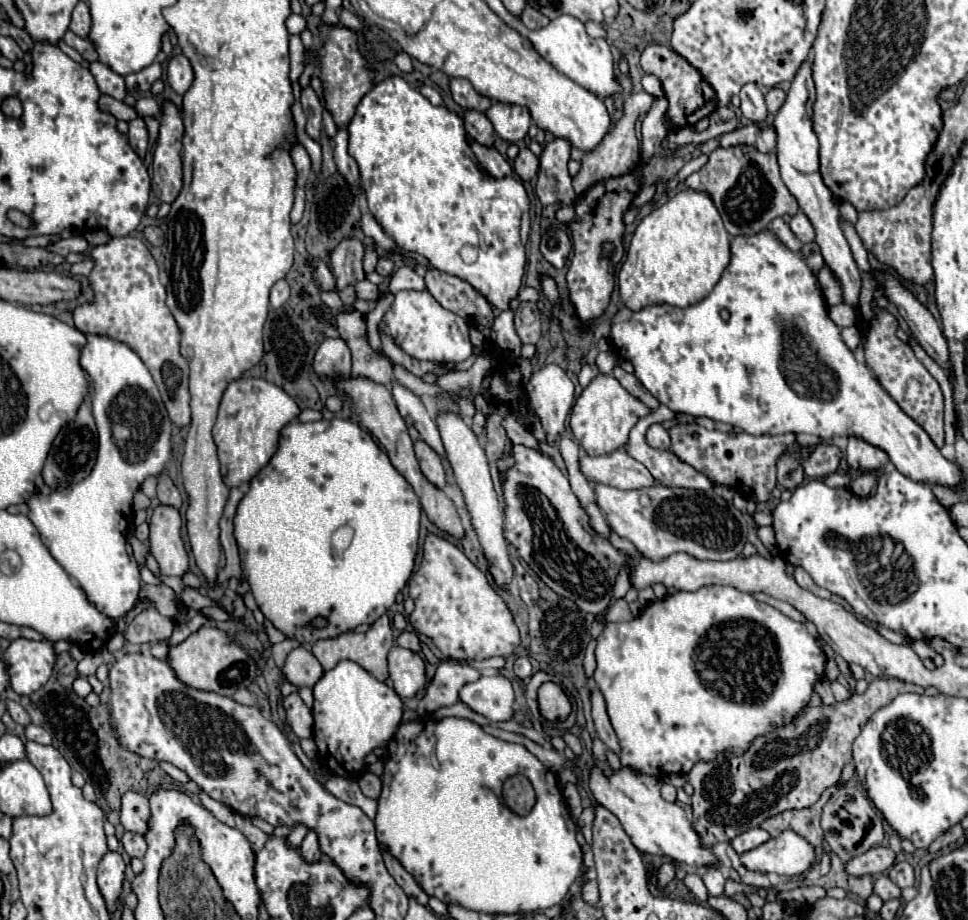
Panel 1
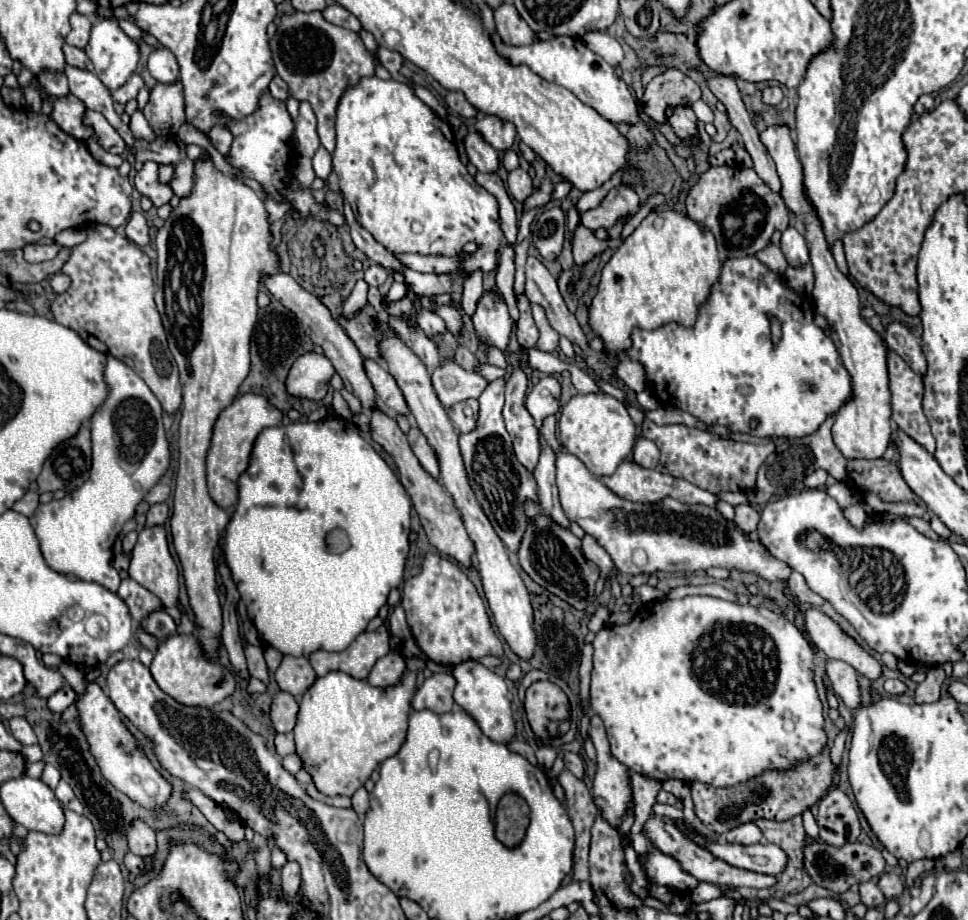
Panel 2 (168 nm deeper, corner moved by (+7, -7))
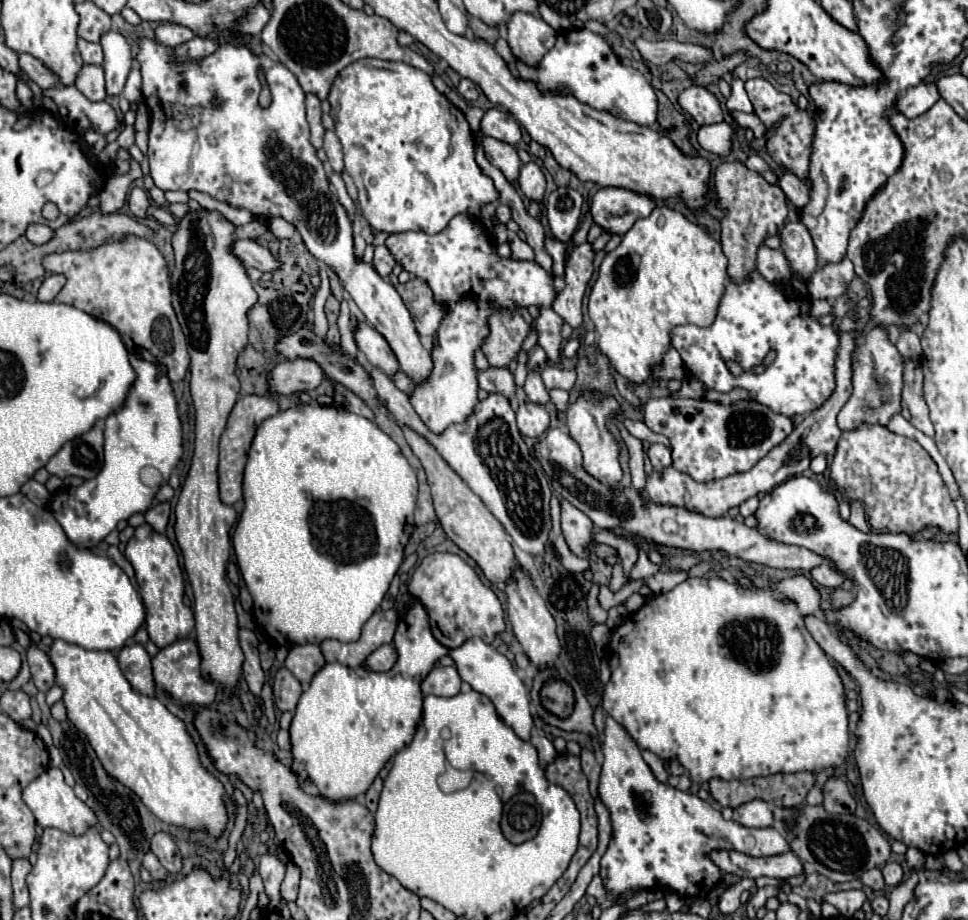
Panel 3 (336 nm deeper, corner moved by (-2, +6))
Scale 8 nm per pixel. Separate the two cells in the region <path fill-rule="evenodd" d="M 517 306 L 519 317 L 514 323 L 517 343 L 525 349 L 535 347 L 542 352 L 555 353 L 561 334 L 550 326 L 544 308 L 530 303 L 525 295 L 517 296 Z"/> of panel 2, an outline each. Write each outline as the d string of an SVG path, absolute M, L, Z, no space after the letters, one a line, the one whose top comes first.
M525 295L517 296L518 321L514 323L514 333L518 344L525 349L534 348L539 337L538 327L531 314L530 302Z
M530 303L531 314L533 316L534 323L538 327L539 337L535 345L537 350L542 352L555 353L558 350L559 339L561 334L558 334L546 318L544 308L535 303Z

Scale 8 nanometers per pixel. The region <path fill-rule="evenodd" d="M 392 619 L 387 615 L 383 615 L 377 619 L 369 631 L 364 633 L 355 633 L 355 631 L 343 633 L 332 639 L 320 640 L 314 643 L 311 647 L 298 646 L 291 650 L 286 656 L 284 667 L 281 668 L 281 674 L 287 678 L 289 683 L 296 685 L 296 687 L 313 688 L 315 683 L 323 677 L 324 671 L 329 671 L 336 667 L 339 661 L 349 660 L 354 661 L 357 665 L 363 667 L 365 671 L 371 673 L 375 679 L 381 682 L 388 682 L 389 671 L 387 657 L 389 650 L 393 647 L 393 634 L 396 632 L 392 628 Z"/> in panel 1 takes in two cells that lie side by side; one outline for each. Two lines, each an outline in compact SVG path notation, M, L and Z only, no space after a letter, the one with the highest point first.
M383 615L383 617L371 624L369 631L365 631L364 633L355 633L355 631L352 631L343 633L343 635L338 635L338 637L332 639L317 641L310 647L310 651L319 660L324 671L329 671L329 669L336 667L339 661L349 660L363 667L365 671L371 673L378 681L388 682L389 671L387 657L389 650L395 643L393 641L393 634L396 632L392 628L391 622L392 619L389 619L387 615Z
M298 646L286 656L281 674L296 687L313 688L323 677L323 667L308 646Z

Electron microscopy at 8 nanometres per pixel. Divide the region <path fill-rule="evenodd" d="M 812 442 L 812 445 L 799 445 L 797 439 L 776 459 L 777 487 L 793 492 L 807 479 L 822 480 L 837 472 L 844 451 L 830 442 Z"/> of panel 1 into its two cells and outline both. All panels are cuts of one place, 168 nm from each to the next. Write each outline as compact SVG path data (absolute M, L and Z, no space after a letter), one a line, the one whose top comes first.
M799 439L792 443L779 458L776 459L777 484L780 489L794 491L799 485L807 481L804 473L803 462L814 451L822 440L813 440L812 445L799 445Z
M822 442L803 462L804 473L807 479L822 480L825 476L837 472L842 458L844 458L844 451L841 451L837 445Z

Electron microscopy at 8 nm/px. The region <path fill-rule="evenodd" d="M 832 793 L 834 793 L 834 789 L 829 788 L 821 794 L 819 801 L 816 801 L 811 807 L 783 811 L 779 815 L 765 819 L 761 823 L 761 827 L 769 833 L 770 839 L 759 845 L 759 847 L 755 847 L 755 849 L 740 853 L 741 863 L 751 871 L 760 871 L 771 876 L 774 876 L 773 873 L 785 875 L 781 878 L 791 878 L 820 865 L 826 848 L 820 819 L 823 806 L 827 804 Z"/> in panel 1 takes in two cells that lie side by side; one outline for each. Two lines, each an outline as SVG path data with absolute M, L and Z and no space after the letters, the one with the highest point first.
M829 788L821 794L819 801L816 801L811 807L801 810L787 810L779 815L765 819L761 823L762 829L769 833L770 837L777 837L783 831L795 831L805 838L806 841L815 849L816 860L812 868L820 865L825 844L823 829L820 825L820 819L823 812L823 806L827 804L830 795L834 789Z
M788 830L777 837L770 837L755 849L740 853L739 859L751 871L791 878L808 872L815 863L816 854L805 838Z

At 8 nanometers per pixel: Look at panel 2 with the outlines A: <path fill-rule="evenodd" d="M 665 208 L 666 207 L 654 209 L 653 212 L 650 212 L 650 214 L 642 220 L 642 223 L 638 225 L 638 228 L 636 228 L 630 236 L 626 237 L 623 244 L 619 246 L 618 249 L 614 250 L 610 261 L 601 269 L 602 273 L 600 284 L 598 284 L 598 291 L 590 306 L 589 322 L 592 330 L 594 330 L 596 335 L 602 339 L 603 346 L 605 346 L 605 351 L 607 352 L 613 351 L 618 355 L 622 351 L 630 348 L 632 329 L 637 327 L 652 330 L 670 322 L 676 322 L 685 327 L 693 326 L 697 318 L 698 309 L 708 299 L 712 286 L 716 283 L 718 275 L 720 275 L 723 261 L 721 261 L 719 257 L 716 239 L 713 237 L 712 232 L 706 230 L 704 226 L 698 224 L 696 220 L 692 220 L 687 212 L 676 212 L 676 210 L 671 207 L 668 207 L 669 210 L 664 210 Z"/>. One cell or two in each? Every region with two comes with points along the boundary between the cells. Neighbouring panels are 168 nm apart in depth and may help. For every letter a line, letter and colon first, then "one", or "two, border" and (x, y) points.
A: one

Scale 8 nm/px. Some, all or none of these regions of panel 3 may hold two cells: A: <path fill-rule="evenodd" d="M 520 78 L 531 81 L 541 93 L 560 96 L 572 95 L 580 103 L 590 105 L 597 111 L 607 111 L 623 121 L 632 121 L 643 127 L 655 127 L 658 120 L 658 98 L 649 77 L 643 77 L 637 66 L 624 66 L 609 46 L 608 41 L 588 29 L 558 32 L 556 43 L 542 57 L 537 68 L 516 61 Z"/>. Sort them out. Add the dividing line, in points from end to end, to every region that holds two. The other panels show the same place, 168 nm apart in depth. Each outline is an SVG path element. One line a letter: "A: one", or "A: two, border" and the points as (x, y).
A: one

